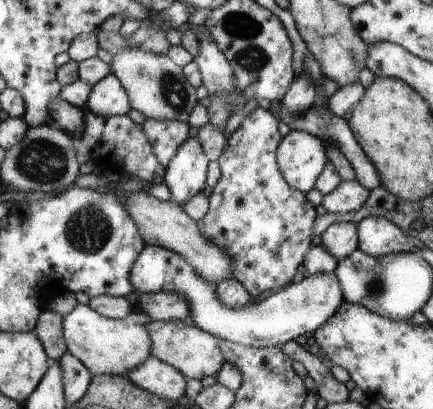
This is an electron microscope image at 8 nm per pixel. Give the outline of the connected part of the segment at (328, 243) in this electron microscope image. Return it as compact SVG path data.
M344 222L331 224L320 238L324 248L336 256L336 260L350 256L360 248L360 237L357 234L357 223Z

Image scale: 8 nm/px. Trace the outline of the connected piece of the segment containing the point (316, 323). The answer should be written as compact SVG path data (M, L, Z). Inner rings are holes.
M146 245L130 270L130 282L134 285L135 294L157 293L157 292L178 292L180 296L185 296L190 304L190 318L194 324L201 329L205 329L218 339L228 342L256 348L281 347L286 342L300 339L301 336L312 334L317 328L333 318L344 303L345 293L341 281L338 280L335 272L332 274L316 273L308 277L300 277L296 282L290 283L288 287L280 288L271 296L259 302L250 302L242 308L230 308L222 304L216 296L217 284L208 282L206 278L198 276L198 272L190 266L185 257L170 249L162 248L158 245Z

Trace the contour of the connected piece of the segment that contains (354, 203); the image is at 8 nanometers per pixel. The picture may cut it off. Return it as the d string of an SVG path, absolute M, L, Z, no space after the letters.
M342 181L332 192L324 195L321 205L332 214L356 212L362 208L368 194L370 191L359 182Z

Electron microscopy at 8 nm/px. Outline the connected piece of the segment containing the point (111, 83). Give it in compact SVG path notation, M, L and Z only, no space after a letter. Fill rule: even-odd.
M113 72L91 88L92 92L86 101L85 108L94 114L100 114L100 116L127 115L133 108L129 93Z

